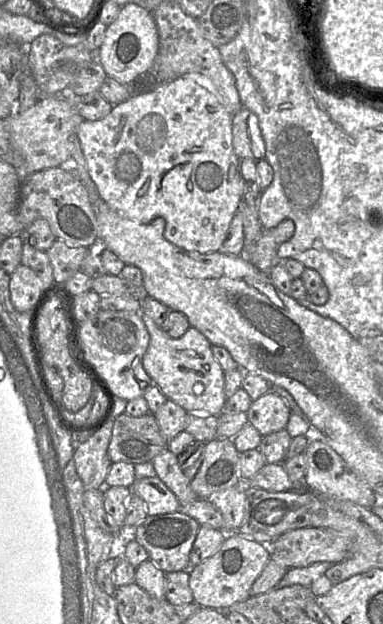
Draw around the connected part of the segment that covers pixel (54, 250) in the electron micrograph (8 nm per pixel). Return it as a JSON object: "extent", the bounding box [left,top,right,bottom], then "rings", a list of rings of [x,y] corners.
{"extent":[46,239,90,282],"rings":[[[60,239],[55,240],[46,250],[53,269],[53,278],[59,282],[66,282],[81,269],[83,260],[89,253],[90,247],[70,247]]]}

